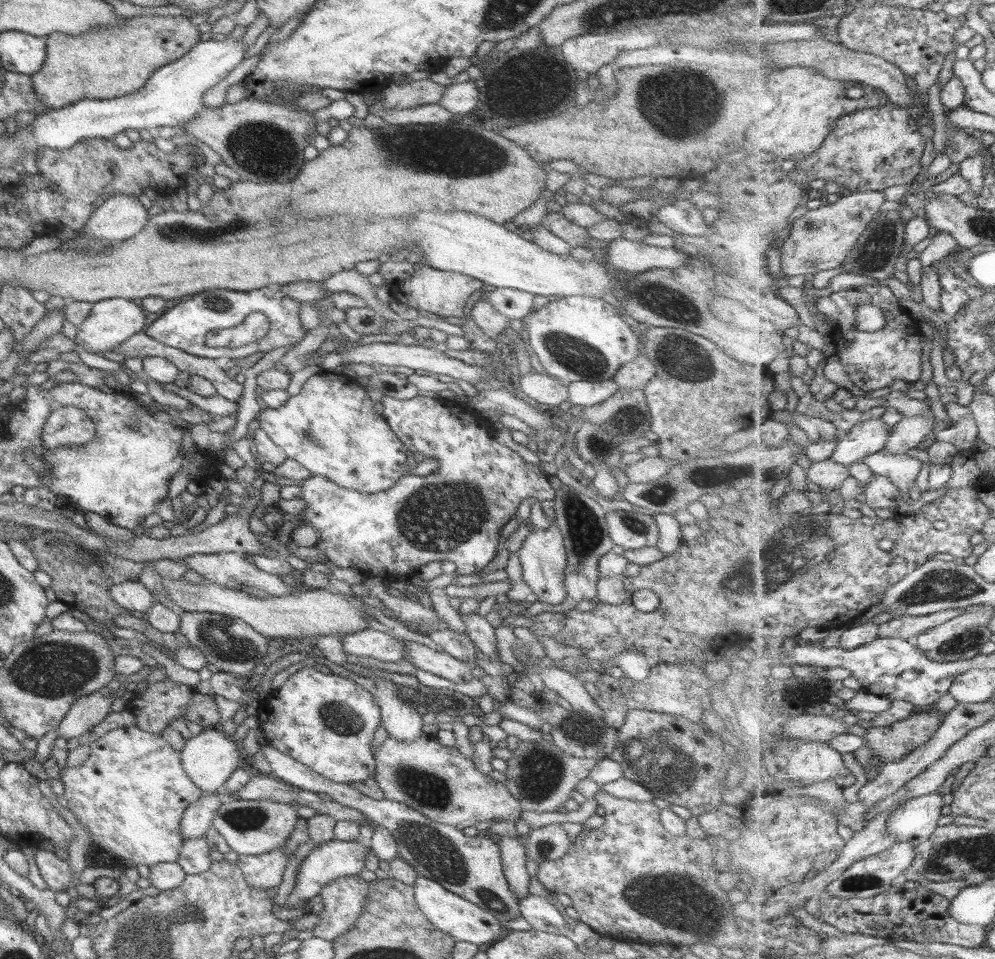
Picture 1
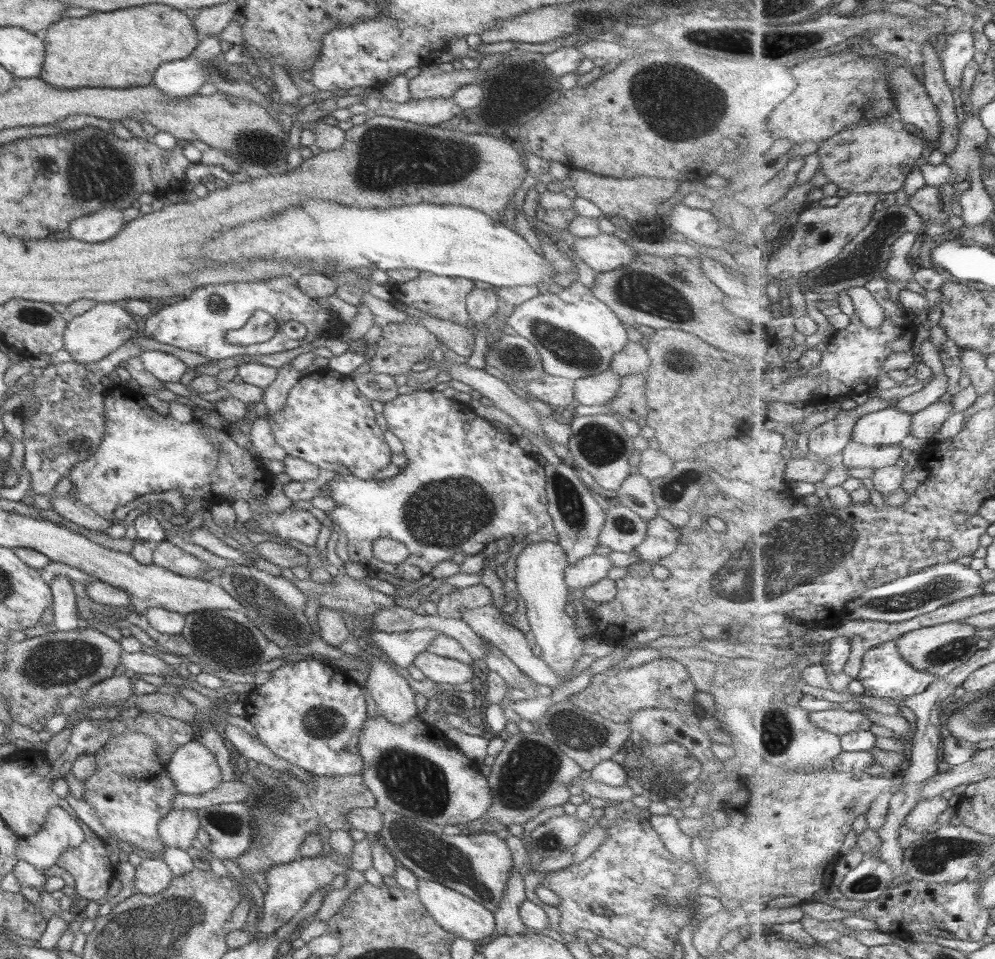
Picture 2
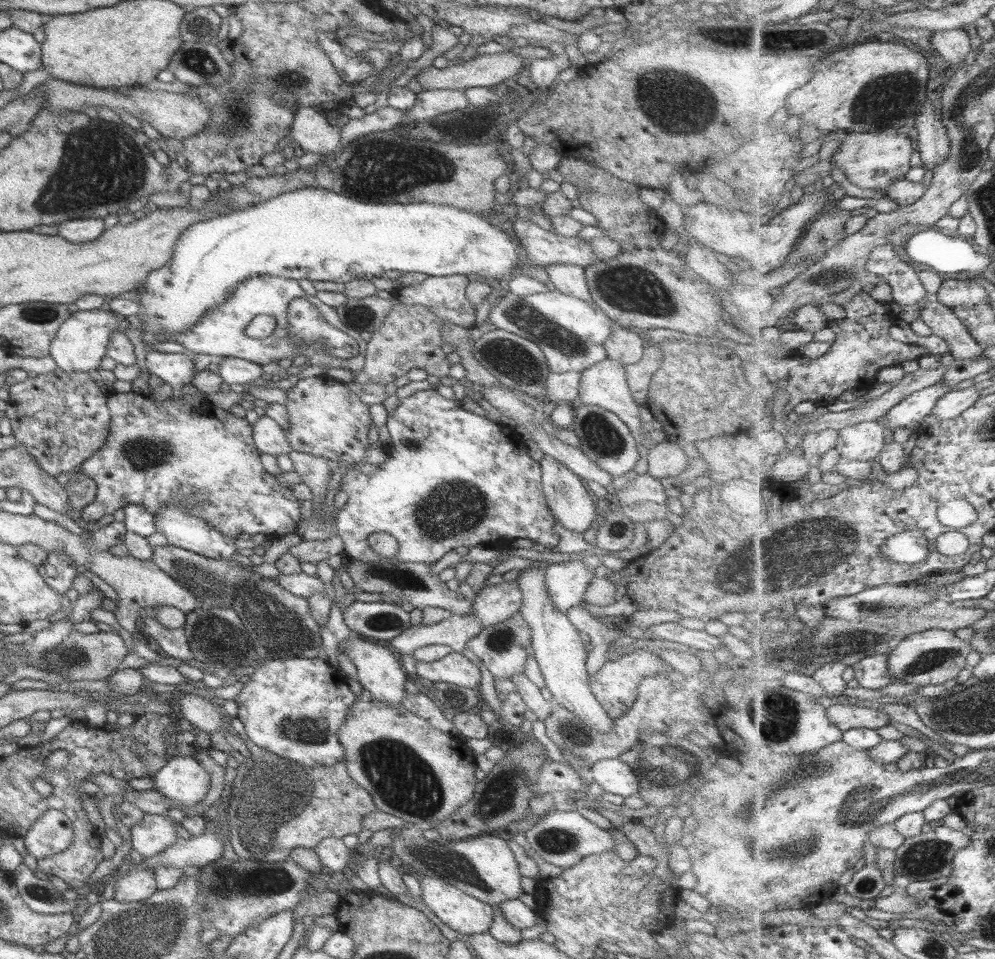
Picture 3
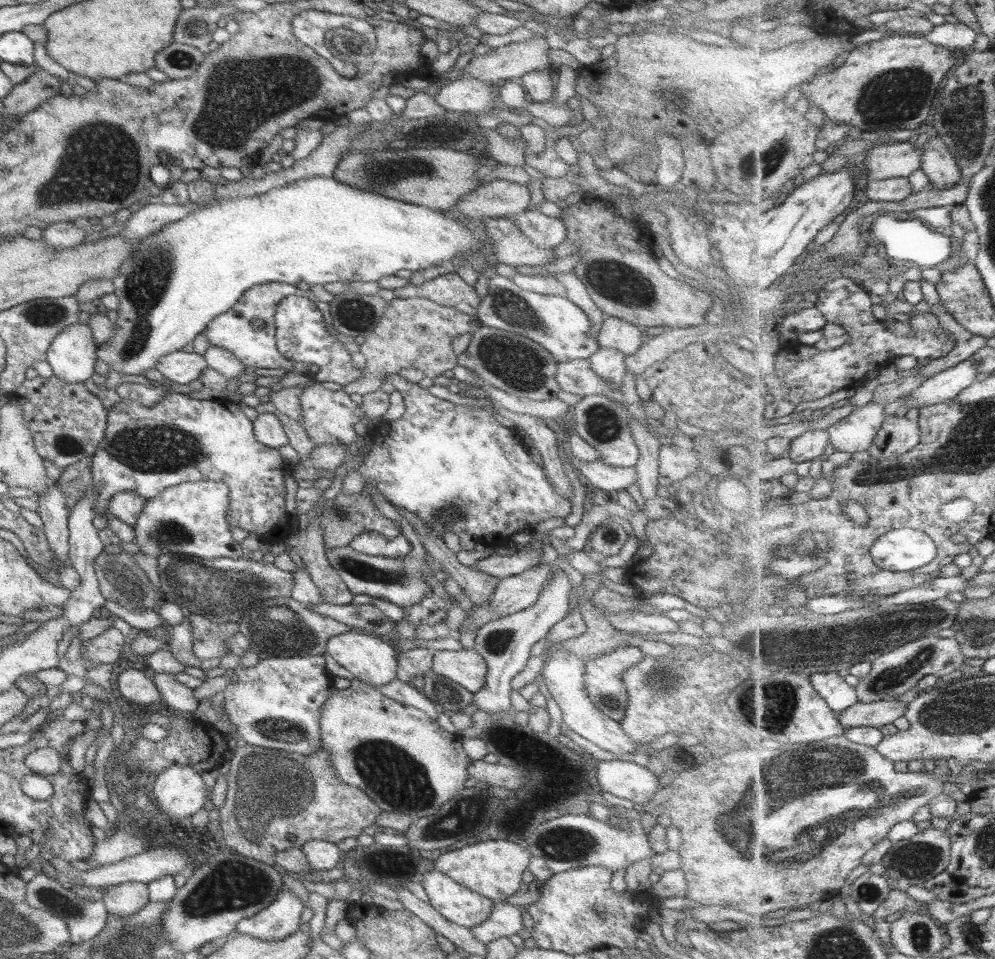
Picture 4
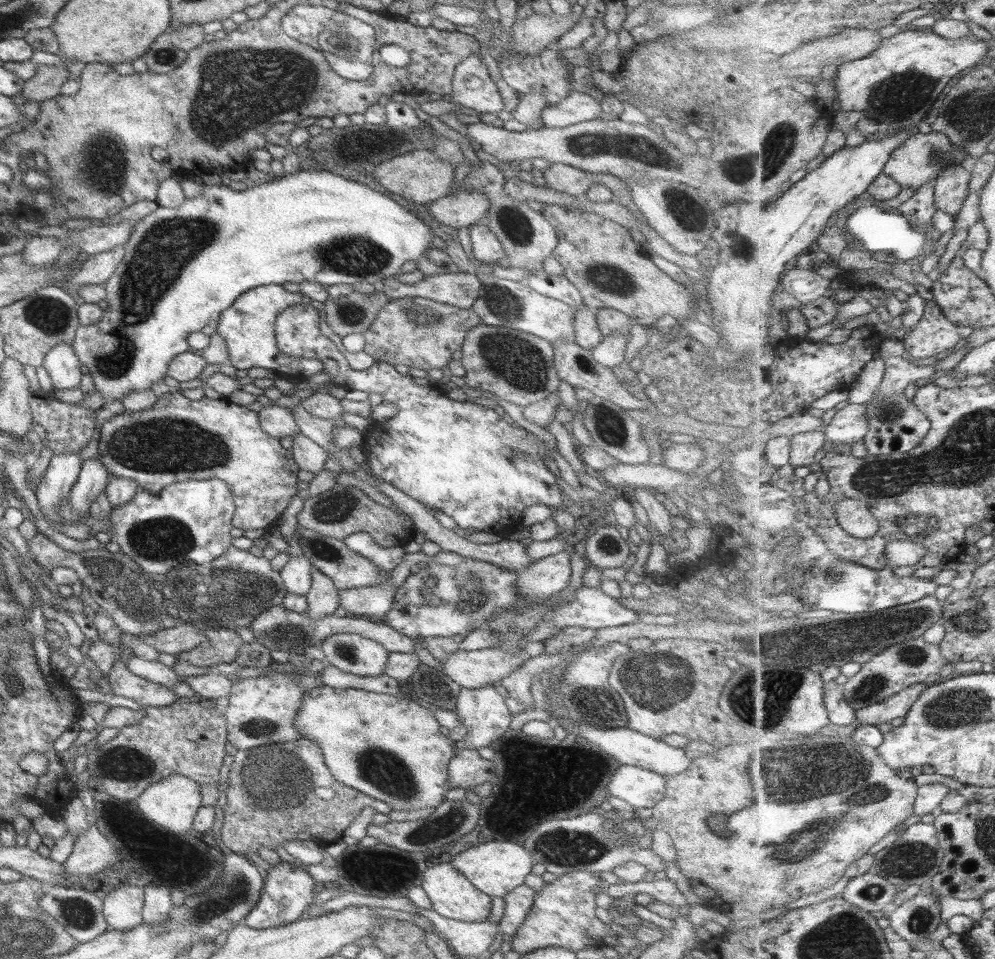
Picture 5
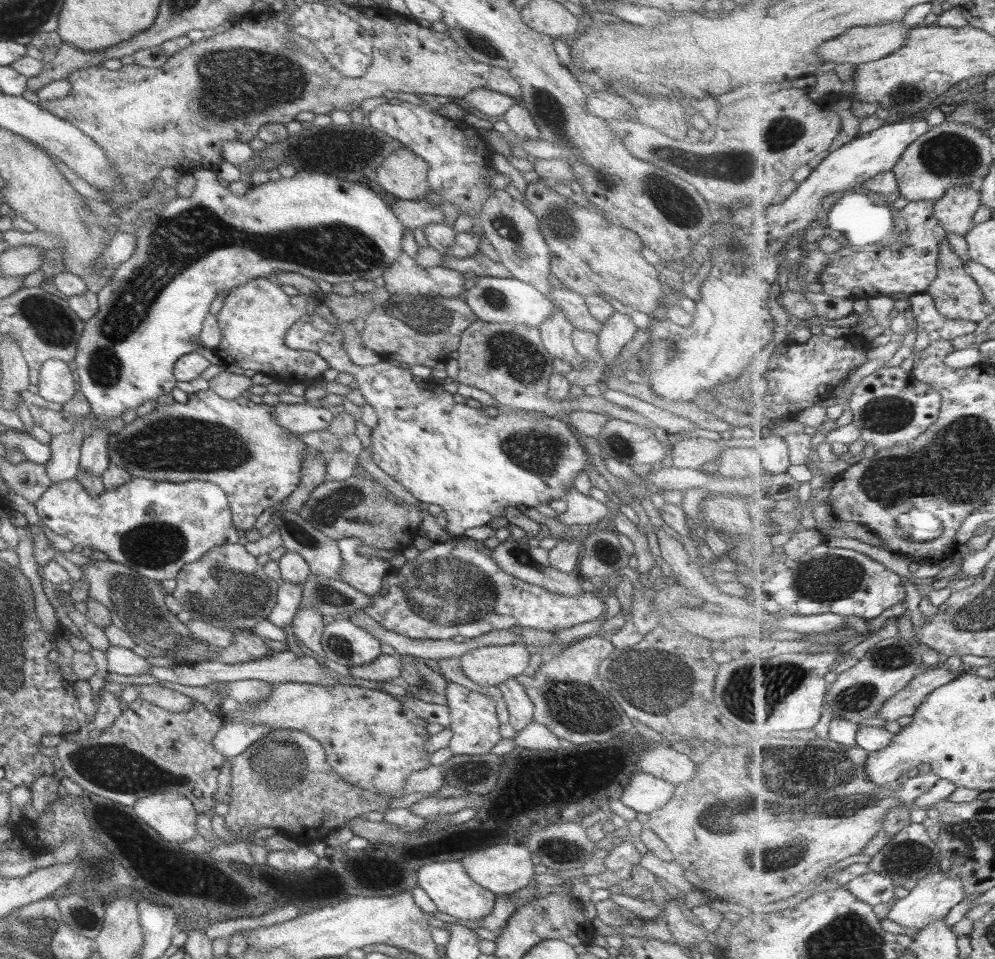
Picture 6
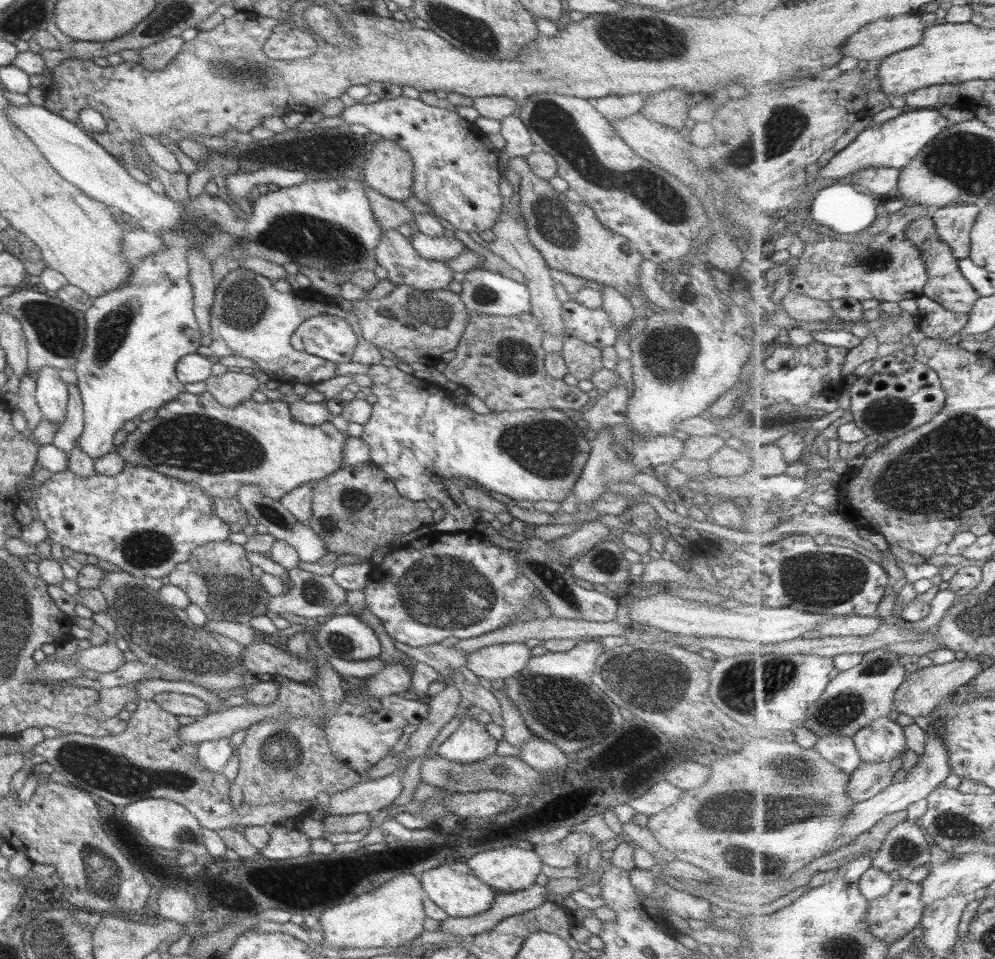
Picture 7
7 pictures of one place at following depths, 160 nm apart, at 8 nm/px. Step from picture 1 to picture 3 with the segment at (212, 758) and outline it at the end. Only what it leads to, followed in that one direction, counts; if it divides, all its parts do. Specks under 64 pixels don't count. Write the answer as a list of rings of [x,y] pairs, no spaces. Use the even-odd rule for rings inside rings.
[[[191,755],[170,758],[151,779],[154,789],[179,807],[201,801],[209,788],[209,775]]]

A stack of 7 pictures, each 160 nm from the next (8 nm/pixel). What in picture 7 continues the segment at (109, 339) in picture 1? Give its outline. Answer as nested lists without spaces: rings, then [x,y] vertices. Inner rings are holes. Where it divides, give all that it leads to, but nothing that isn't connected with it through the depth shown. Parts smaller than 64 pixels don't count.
[[[43,367],[35,372],[34,399],[42,418],[61,422],[68,411],[68,387],[59,379],[57,370]]]

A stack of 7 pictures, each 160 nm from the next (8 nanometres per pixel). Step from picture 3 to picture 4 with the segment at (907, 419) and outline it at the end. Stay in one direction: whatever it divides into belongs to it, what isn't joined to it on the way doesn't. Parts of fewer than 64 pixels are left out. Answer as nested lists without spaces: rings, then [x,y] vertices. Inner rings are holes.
[[[967,360],[949,370],[945,370],[928,378],[916,391],[913,391],[904,404],[908,408],[920,410],[923,406],[932,406],[935,403],[952,402],[977,376],[977,361]]]

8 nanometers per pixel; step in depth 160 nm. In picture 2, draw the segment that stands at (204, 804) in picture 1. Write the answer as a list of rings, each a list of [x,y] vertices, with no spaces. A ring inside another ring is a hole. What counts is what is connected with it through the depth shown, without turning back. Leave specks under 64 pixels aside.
[[[171,809],[157,823],[157,838],[165,848],[185,850],[191,847],[191,841],[200,828],[196,811],[193,809]]]

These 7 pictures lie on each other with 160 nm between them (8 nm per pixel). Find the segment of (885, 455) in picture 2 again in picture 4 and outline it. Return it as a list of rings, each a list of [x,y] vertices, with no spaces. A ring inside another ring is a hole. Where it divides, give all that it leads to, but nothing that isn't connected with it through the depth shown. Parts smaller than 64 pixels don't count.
[[[870,400],[856,407],[849,416],[828,428],[830,444],[837,452],[865,452],[874,445],[883,424],[885,424],[885,405]]]

